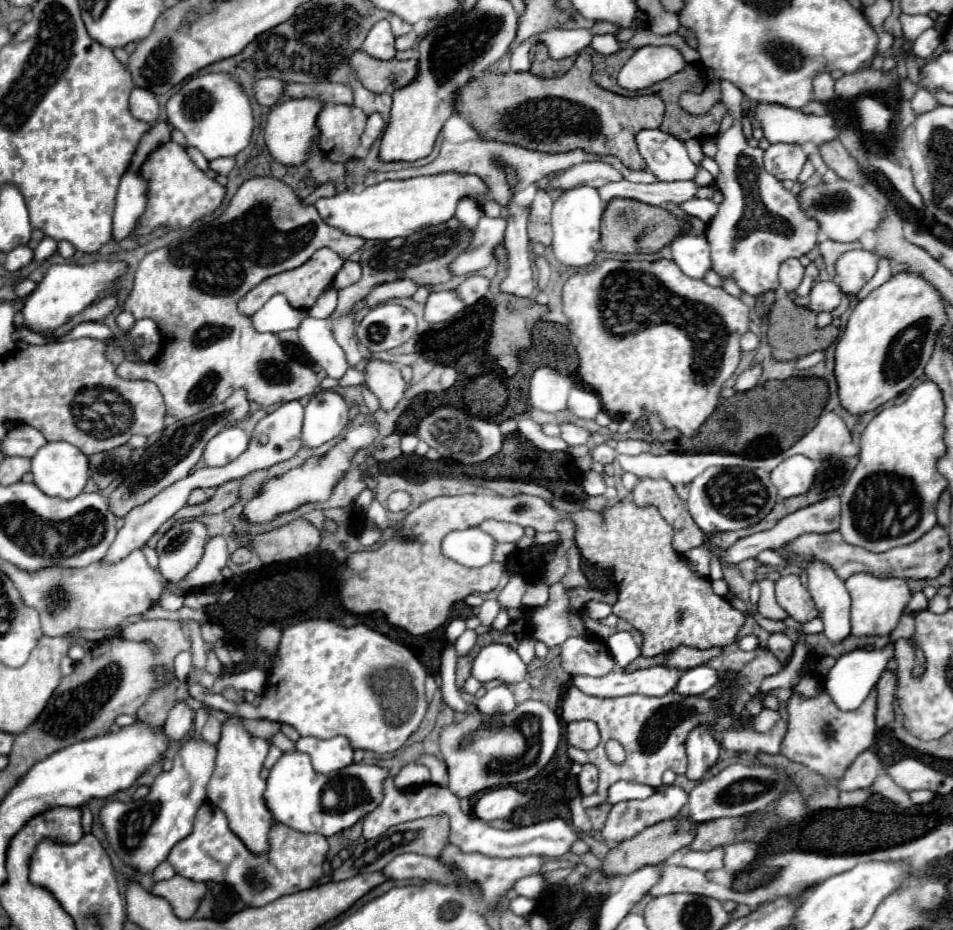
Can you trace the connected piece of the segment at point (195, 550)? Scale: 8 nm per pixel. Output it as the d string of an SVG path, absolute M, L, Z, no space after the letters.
M197 519L173 525L157 543L159 571L163 577L173 583L181 581L201 561L207 541L207 527Z

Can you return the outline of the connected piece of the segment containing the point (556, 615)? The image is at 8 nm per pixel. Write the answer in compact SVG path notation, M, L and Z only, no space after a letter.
M561 583L549 587L551 595L547 605L533 611L533 639L543 641L547 647L561 645L571 635L593 635L597 639L607 639L611 635L611 627L605 627L587 615L573 615L567 613L567 595Z

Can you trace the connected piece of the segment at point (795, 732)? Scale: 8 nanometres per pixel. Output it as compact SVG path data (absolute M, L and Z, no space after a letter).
M875 689L855 711L841 711L825 691L815 699L801 699L799 695L793 695L787 703L789 731L783 739L781 755L785 755L789 761L803 763L829 785L837 785L837 779L841 779L845 773L845 767L849 767L857 755L869 749L875 739L875 703Z

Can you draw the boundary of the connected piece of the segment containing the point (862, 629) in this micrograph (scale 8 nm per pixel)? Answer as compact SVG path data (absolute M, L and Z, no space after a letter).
M855 573L845 581L845 587L851 595L851 629L855 637L889 637L911 601L911 591L905 579L881 579L867 573Z

